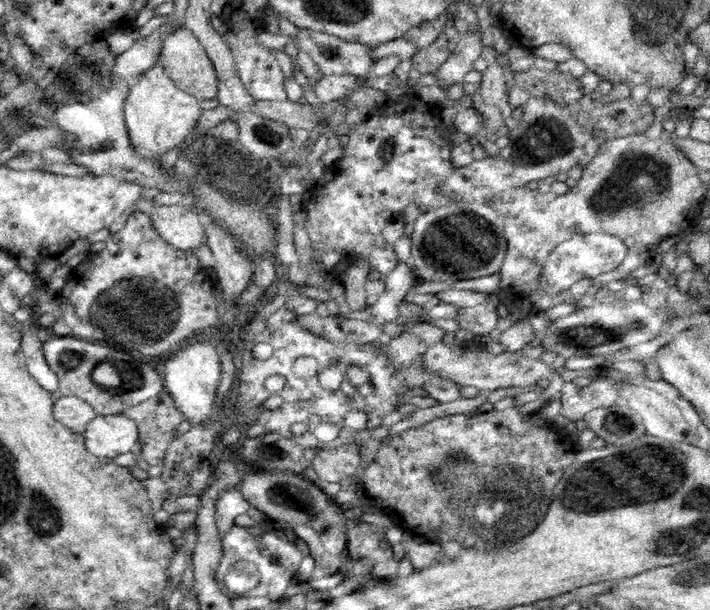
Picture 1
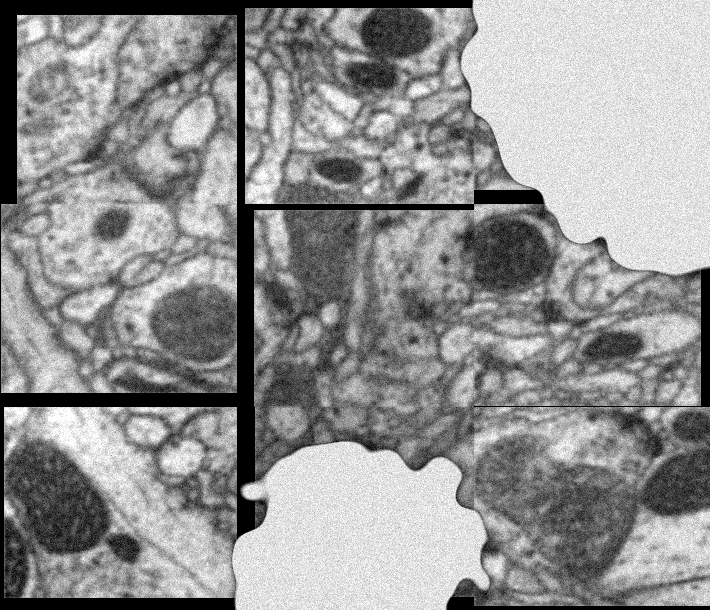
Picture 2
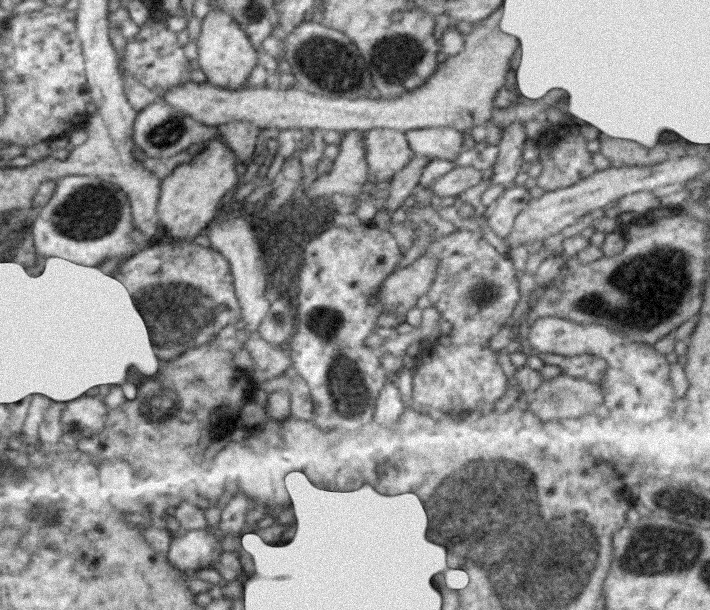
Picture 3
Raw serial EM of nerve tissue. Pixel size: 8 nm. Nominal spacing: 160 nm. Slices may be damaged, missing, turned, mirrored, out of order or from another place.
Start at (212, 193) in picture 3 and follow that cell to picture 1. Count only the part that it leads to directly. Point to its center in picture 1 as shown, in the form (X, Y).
(159, 118)

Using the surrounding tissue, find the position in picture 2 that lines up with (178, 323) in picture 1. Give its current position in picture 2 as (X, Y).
(258, 356)

